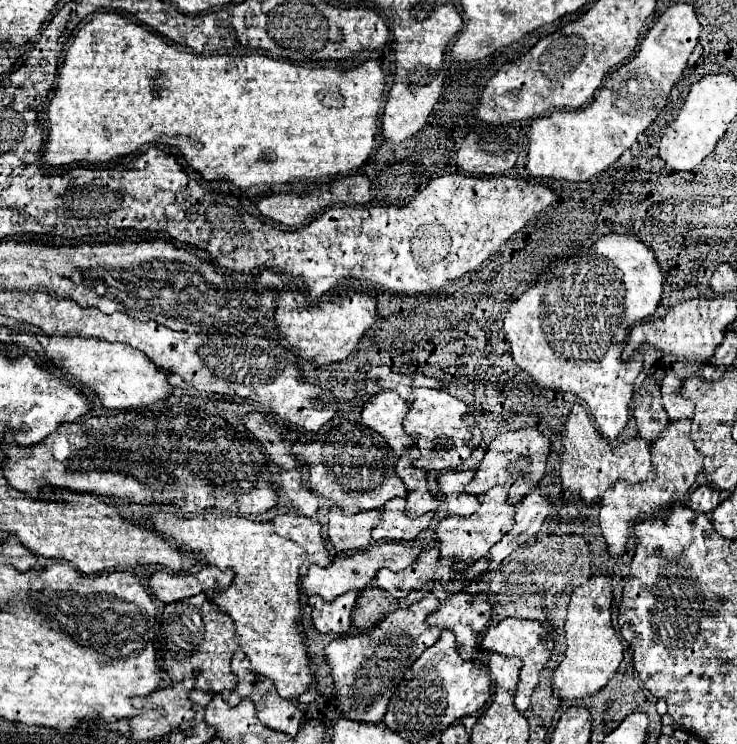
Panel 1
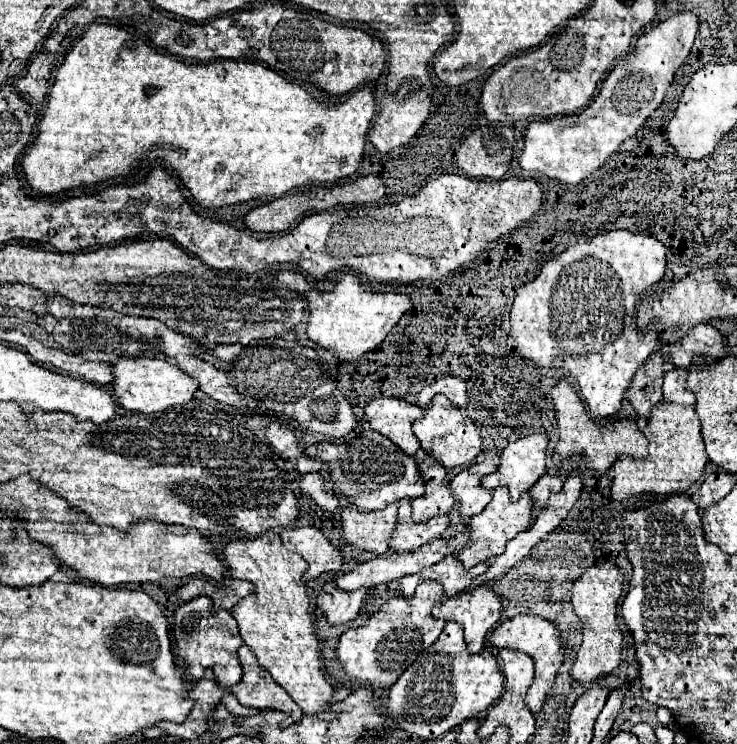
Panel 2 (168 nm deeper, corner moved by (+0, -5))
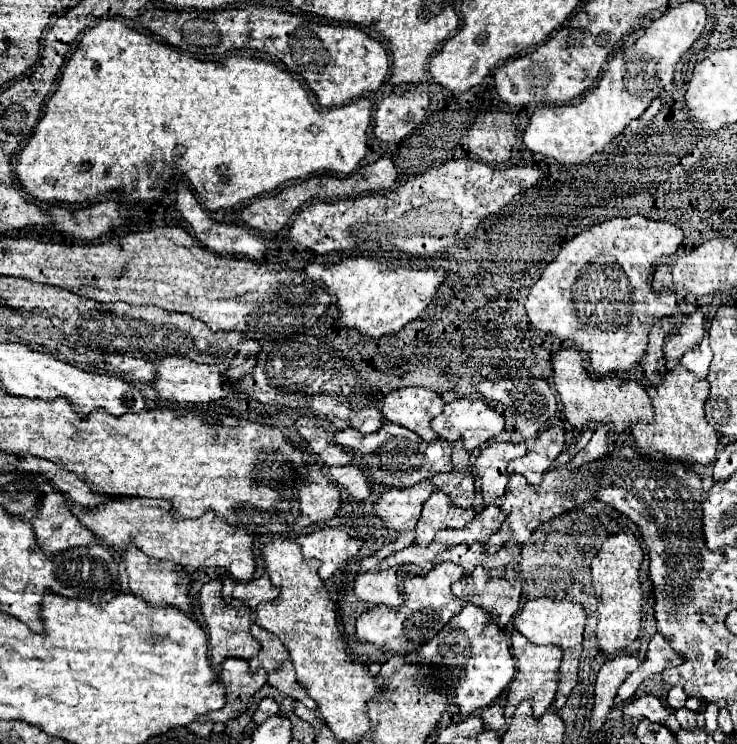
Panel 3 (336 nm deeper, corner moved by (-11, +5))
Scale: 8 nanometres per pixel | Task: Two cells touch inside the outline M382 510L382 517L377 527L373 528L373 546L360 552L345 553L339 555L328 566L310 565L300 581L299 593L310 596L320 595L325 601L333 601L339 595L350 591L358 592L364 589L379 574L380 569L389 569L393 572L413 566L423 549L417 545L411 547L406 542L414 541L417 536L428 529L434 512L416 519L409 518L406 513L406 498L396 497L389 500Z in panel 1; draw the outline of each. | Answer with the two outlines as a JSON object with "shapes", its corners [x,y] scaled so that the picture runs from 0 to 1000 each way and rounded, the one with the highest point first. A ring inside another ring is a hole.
{"shapes":[[[[537,668],[528,672],[518,685],[518,695],[512,708],[506,710],[505,720],[507,730],[556,728],[581,711],[589,688],[564,698],[555,696],[551,690],[551,669]]],[[[548,728],[506,730],[506,734],[498,739],[460,746],[445,761],[421,759],[407,781],[406,797],[415,801],[429,798],[438,802],[441,808],[452,808],[460,800],[494,792],[510,777],[516,765],[524,763],[537,769],[560,761],[573,743],[573,737],[566,733],[558,735]]]]}

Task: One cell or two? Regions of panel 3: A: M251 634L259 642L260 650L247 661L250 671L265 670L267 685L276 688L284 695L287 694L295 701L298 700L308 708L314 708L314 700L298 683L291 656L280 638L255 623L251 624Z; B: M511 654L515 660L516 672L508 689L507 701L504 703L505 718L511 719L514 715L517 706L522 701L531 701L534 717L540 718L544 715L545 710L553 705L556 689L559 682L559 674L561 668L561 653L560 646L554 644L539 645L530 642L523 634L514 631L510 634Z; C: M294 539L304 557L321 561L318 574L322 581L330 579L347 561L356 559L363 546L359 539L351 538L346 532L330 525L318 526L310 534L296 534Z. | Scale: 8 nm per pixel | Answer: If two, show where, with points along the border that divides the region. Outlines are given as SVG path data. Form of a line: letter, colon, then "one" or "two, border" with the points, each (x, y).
A: one
B: one
C: one

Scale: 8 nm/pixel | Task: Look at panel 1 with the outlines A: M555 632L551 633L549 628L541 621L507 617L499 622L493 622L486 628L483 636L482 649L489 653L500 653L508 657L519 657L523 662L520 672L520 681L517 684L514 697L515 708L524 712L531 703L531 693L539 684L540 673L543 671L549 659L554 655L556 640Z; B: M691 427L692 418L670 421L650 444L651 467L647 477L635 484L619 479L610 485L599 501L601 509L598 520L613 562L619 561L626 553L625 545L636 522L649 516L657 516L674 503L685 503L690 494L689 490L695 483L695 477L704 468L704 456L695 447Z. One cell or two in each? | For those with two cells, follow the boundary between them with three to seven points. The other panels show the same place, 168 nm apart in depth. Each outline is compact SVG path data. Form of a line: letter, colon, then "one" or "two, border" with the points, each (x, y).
A: one
B: one

